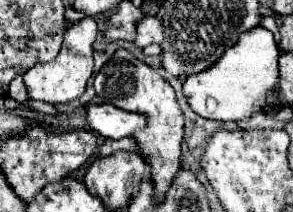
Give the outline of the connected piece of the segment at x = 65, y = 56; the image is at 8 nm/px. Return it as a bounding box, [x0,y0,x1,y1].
[24,17,98,103]

